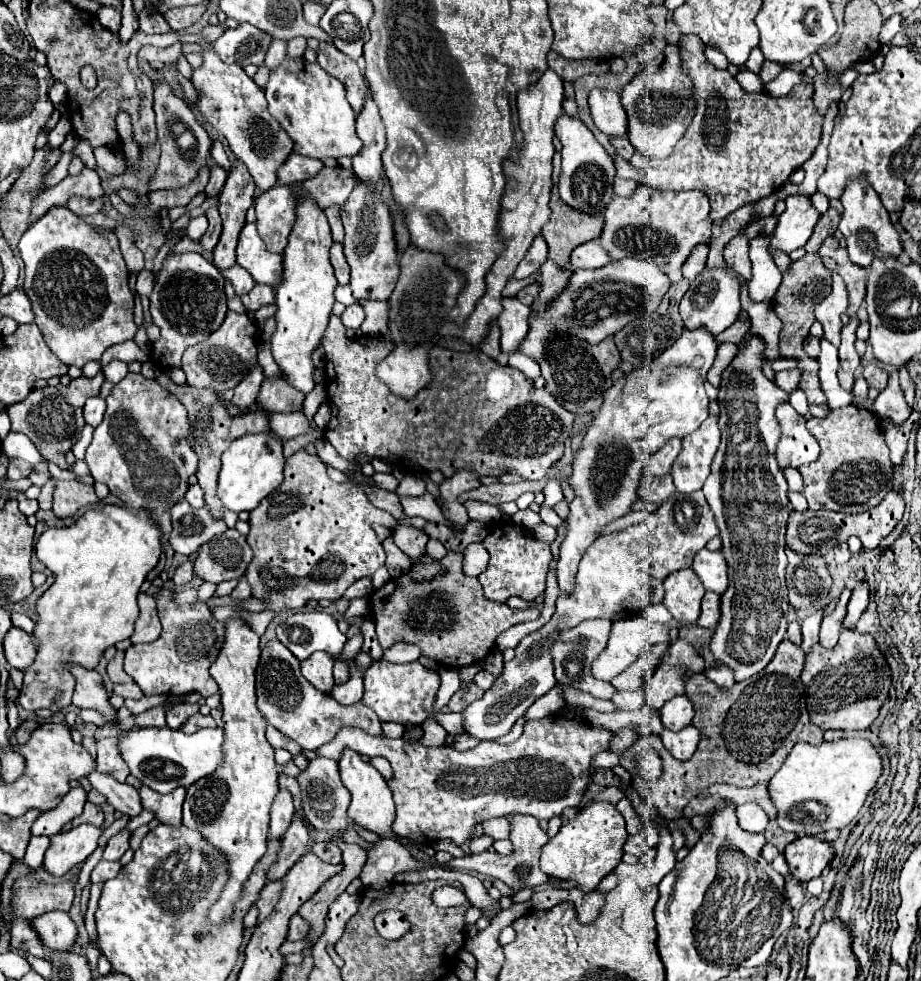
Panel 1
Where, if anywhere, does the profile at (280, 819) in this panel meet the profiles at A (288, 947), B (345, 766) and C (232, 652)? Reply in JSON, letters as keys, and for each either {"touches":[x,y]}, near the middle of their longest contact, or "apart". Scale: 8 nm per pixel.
{"A":"apart","B":"apart","C":{"touches":[269,812]}}

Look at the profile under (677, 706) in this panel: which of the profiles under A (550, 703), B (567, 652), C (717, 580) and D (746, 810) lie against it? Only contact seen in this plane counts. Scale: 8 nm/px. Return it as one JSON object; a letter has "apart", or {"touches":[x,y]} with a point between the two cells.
{"A":"apart","B":"apart","C":"apart","D":"apart"}

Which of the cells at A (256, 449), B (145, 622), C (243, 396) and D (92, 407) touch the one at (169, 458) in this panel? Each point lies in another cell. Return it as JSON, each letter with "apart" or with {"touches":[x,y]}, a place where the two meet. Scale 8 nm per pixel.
{"A":"apart","B":"apart","C":"apart","D":{"touches":[103,415]}}

